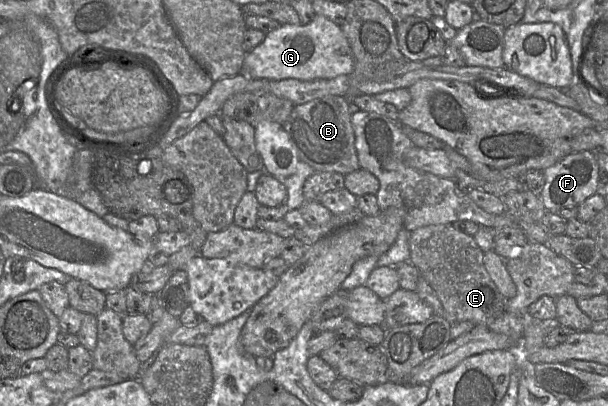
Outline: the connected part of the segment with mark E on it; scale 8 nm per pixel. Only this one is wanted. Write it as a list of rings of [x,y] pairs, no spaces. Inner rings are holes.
[[[452,224],[428,225],[413,230],[409,238],[410,263],[420,272],[435,291],[444,308],[444,318],[450,323],[470,321],[474,325],[490,325],[496,318],[506,312],[507,299],[499,292],[488,274],[484,262],[484,252],[475,242],[473,236],[455,229]]]

